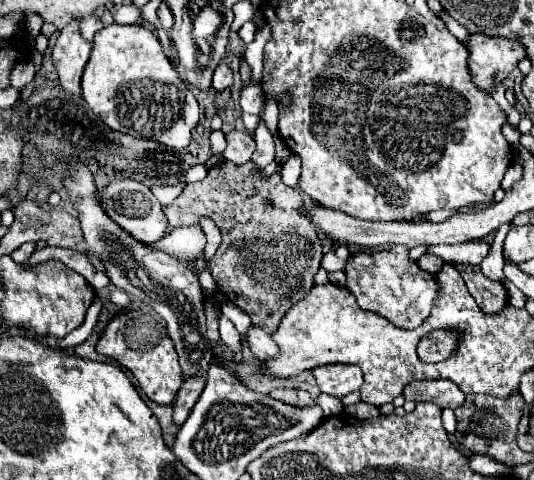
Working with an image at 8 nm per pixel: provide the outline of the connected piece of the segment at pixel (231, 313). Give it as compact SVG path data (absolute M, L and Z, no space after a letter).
M224 303L224 305L222 305L222 315L226 315L226 317L236 325L236 329L238 329L238 333L240 333L242 337L248 335L250 327L252 327L248 313L244 313L244 311L242 311L240 307L236 307L234 303Z

